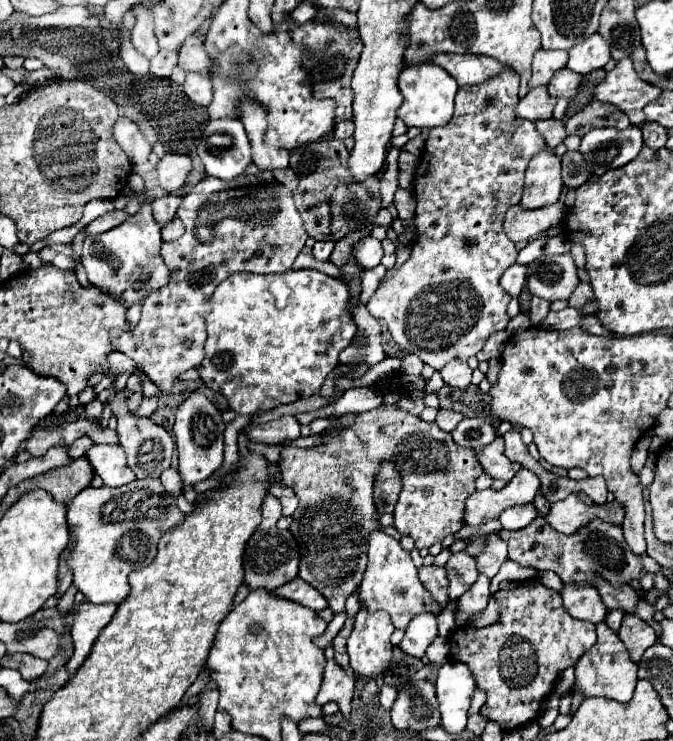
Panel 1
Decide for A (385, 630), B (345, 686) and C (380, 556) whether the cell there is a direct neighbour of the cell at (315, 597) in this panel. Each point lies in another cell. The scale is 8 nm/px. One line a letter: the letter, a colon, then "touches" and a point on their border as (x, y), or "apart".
A: apart
B: apart
C: apart

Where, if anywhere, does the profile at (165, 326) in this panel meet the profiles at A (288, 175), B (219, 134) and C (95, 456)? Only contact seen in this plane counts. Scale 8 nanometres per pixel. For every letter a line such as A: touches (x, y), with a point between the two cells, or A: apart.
A: touches (280, 183)
B: touches (222, 180)
C: apart

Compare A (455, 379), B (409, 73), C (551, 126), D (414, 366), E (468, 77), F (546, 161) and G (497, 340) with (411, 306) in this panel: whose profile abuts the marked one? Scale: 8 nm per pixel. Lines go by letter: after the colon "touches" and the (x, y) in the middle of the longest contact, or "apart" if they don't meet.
A: touches (454, 358)
B: touches (453, 111)
C: touches (540, 134)
D: touches (417, 356)
E: touches (483, 81)
F: touches (525, 173)
G: touches (488, 338)

